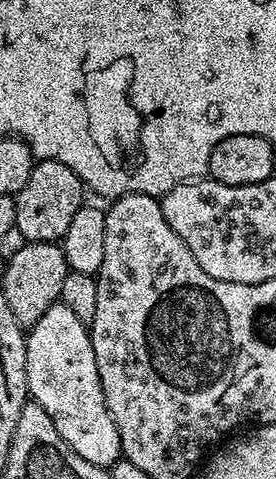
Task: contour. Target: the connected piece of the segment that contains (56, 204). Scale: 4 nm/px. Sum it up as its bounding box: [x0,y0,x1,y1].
[16,160,86,244]

